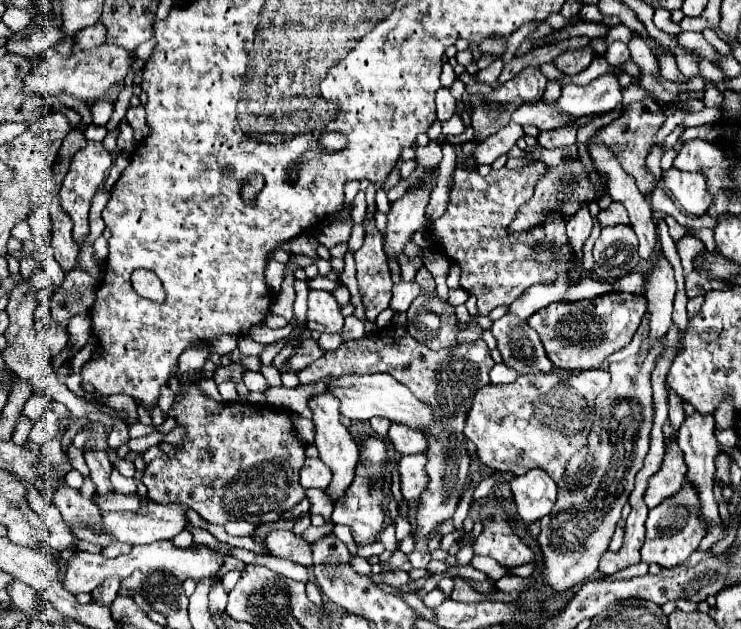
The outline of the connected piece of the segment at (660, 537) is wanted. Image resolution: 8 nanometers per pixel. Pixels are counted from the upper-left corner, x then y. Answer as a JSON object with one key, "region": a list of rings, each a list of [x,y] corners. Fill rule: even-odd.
{"region":[[[685,479],[677,495],[663,501],[655,509],[649,509],[647,537],[645,537],[645,545],[641,549],[641,557],[647,563],[659,563],[661,567],[675,567],[681,561],[685,561],[687,555],[691,555],[699,547],[699,543],[705,535],[707,535],[707,523],[703,521],[701,511],[699,511],[697,491],[691,485],[691,481]]]}

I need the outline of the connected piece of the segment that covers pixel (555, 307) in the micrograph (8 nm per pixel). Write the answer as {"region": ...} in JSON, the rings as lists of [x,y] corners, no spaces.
{"region":[[[607,293],[591,301],[551,303],[549,307],[531,315],[527,323],[539,333],[545,351],[555,367],[585,371],[599,367],[611,353],[629,345],[631,337],[641,325],[645,311],[645,297],[631,293]]]}

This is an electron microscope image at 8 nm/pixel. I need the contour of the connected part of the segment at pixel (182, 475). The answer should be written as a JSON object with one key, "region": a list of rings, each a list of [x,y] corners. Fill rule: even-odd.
{"region":[[[193,383],[187,387],[185,397],[171,405],[167,417],[173,417],[177,425],[185,429],[185,435],[181,447],[175,449],[173,459],[153,459],[143,473],[141,481],[149,489],[149,497],[153,501],[163,505],[185,503],[205,521],[215,525],[225,525],[227,521],[247,521],[259,525],[277,521],[279,515],[305,499],[305,491],[299,485],[299,469],[303,467],[305,447],[295,437],[295,425],[289,411],[267,403],[215,401]]]}

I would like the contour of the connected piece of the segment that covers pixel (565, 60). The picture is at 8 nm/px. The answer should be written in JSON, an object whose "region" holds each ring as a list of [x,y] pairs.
{"region":[[[583,47],[583,49],[575,49],[575,51],[565,51],[559,55],[557,61],[553,61],[553,65],[565,73],[565,75],[571,75],[571,73],[581,73],[585,71],[591,61],[595,59],[595,53],[591,51],[591,47]]]}

